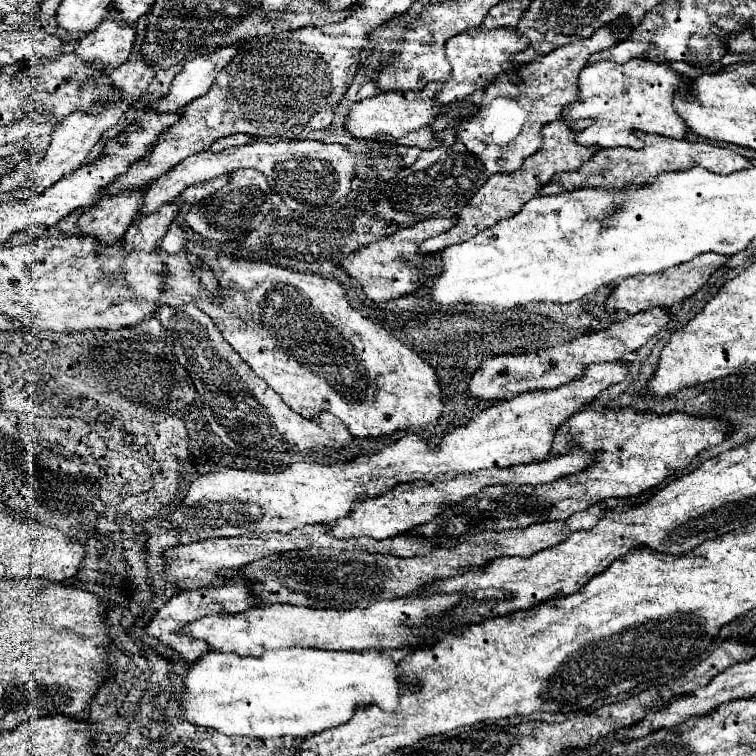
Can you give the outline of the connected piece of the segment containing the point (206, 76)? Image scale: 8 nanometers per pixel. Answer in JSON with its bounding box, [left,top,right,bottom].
[157,46,237,114]

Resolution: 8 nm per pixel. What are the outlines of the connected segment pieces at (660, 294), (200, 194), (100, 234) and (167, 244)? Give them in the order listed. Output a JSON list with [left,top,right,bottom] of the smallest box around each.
[[605,252,727,314],[181,176,229,204],[81,192,143,248],[161,224,189,255]]

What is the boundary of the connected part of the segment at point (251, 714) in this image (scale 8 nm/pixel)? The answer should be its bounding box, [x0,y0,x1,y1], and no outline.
[179,648,399,738]

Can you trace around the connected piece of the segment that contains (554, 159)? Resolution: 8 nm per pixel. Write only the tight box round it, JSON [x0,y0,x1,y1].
[421,120,595,252]

